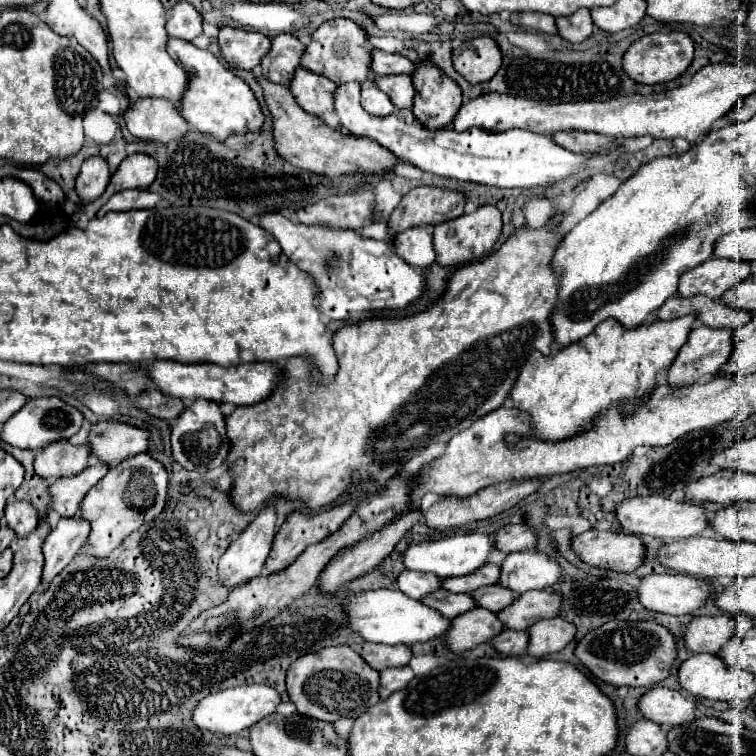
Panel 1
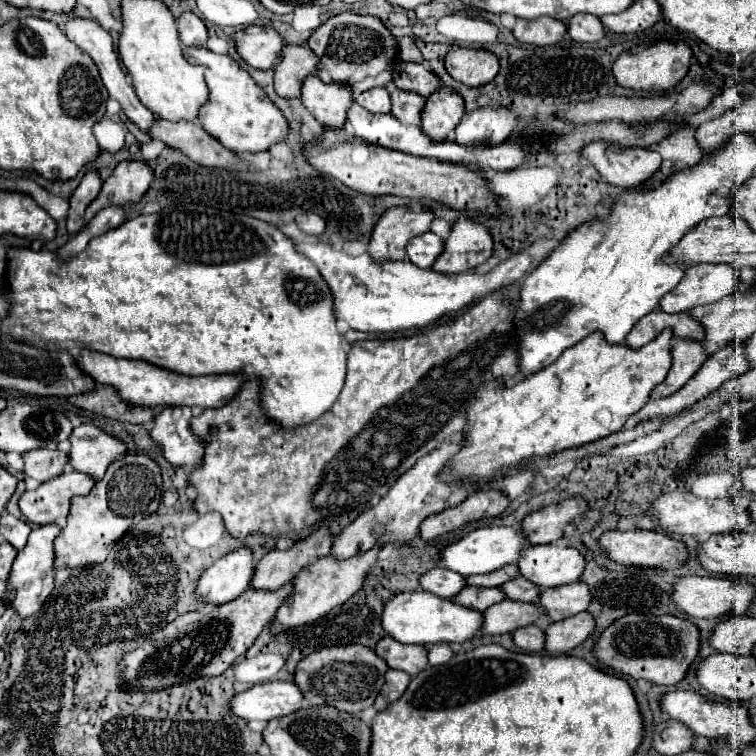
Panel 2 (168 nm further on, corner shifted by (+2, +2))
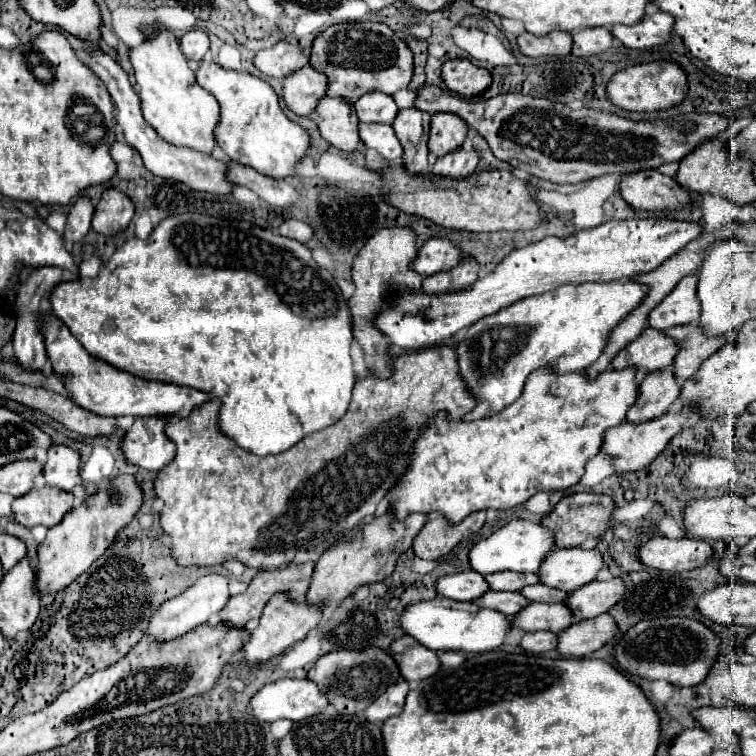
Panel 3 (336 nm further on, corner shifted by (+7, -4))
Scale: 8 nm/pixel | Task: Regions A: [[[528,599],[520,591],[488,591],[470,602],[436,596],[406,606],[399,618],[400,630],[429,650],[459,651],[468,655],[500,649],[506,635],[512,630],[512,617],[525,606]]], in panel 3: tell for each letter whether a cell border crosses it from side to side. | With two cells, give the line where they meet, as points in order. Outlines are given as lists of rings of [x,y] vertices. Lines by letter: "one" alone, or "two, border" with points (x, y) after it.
A: two, border (472, 601), (480, 606), (500, 611), (510, 618)

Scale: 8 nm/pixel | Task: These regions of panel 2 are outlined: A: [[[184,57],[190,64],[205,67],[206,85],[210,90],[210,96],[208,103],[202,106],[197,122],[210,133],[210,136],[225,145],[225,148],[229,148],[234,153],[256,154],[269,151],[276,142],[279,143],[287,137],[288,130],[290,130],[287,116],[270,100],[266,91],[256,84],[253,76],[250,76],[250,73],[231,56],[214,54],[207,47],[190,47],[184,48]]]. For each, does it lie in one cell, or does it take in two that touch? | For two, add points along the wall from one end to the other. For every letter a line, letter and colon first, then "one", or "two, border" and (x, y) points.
A: one

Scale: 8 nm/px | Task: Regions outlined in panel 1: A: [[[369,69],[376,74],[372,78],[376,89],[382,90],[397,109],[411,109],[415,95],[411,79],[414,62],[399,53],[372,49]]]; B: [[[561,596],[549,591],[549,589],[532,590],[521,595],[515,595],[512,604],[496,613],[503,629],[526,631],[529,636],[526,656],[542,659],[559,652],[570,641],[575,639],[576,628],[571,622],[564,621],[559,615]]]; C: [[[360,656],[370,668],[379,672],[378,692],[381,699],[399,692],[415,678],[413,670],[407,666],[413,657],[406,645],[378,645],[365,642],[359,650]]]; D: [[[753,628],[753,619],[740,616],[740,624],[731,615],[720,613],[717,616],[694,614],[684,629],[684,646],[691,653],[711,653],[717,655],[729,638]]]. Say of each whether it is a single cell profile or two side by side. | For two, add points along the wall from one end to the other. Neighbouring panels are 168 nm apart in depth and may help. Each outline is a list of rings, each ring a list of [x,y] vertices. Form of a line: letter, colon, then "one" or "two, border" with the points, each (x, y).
A: two, border (410, 75), (407, 73), (392, 73), (375, 76)
B: two, border (558, 615), (537, 619), (524, 630)
C: two, border (406, 665), (385, 667), (379, 672)
D: one

